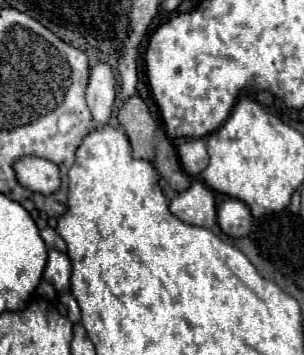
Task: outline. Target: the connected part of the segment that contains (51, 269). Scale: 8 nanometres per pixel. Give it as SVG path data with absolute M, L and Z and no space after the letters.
M56 249L48 251L48 263L44 269L44 279L56 287L56 291L64 291L70 285L70 259Z

